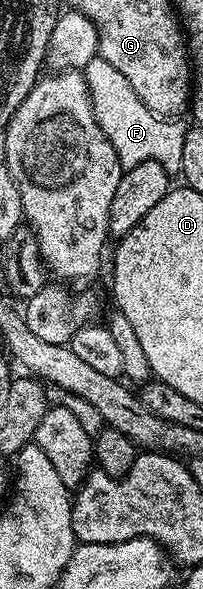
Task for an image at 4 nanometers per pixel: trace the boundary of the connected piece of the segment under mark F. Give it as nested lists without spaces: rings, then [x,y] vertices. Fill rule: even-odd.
[[[96,56],[89,60],[85,71],[87,87],[91,93],[91,103],[97,124],[101,124],[101,132],[113,144],[119,157],[119,163],[124,170],[137,168],[145,160],[157,160],[167,170],[168,174],[175,176],[183,169],[181,152],[185,148],[187,130],[182,121],[170,118],[161,118],[154,114],[147,105],[133,92],[133,84],[109,64],[109,60]]]

